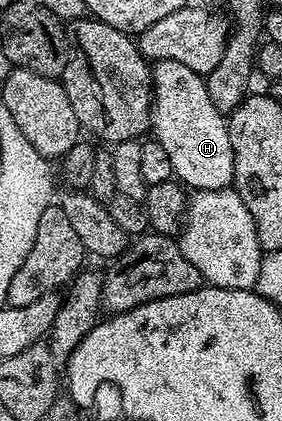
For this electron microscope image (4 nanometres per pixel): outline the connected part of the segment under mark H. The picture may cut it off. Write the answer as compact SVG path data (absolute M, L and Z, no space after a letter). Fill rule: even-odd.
M169 59L155 60L150 70L150 131L170 156L173 176L193 192L231 188L234 177L234 149L230 145L228 120L225 112L219 111L214 101L210 101L210 93L204 84L205 76Z

